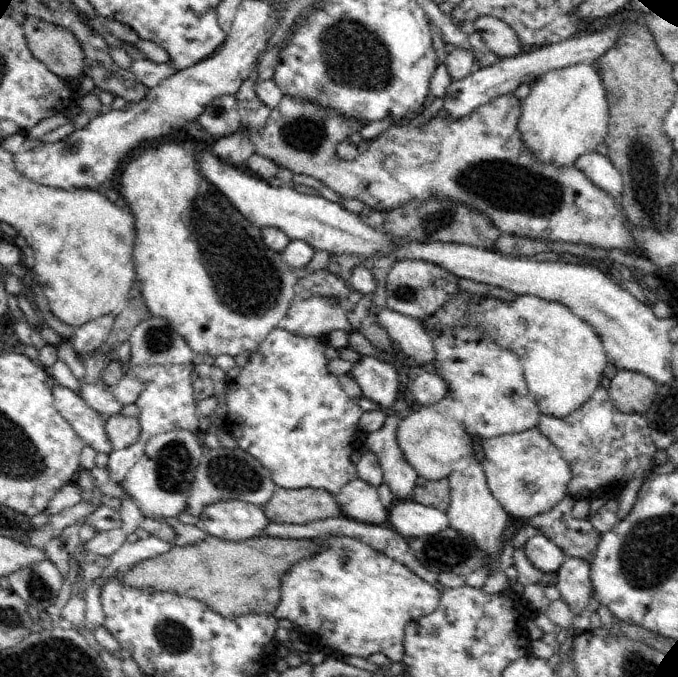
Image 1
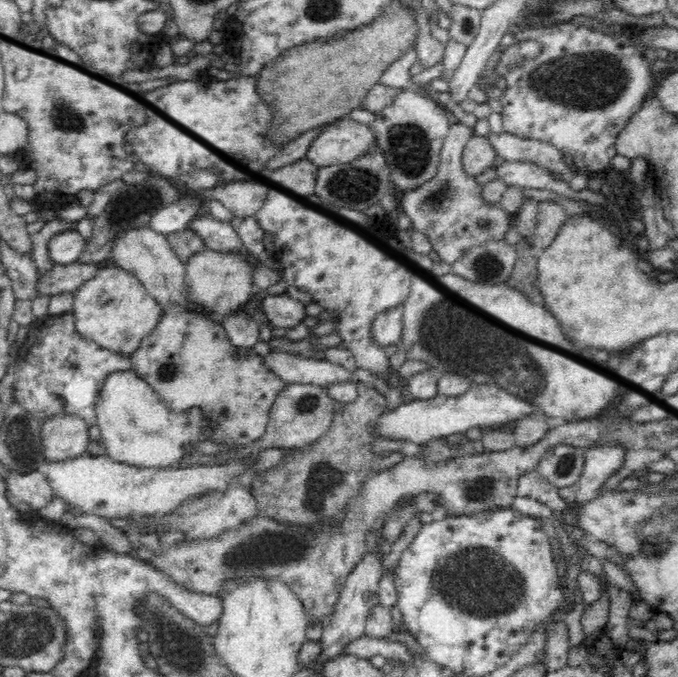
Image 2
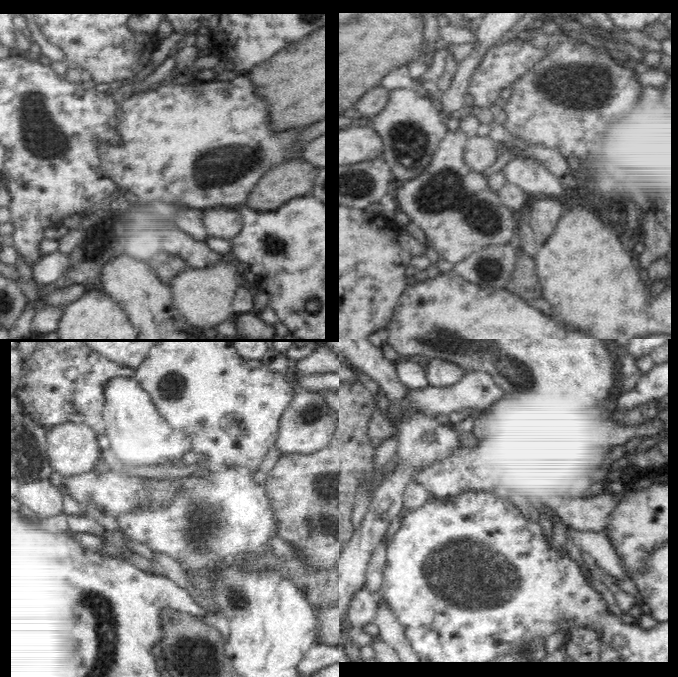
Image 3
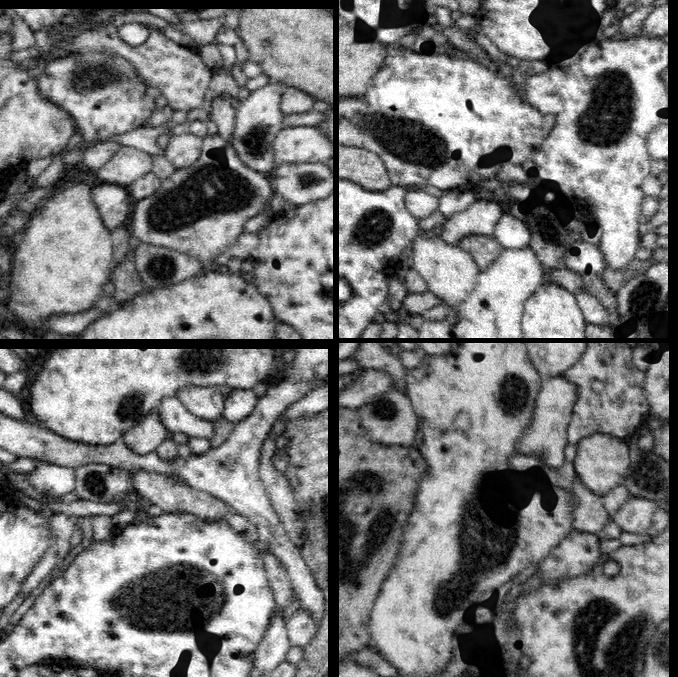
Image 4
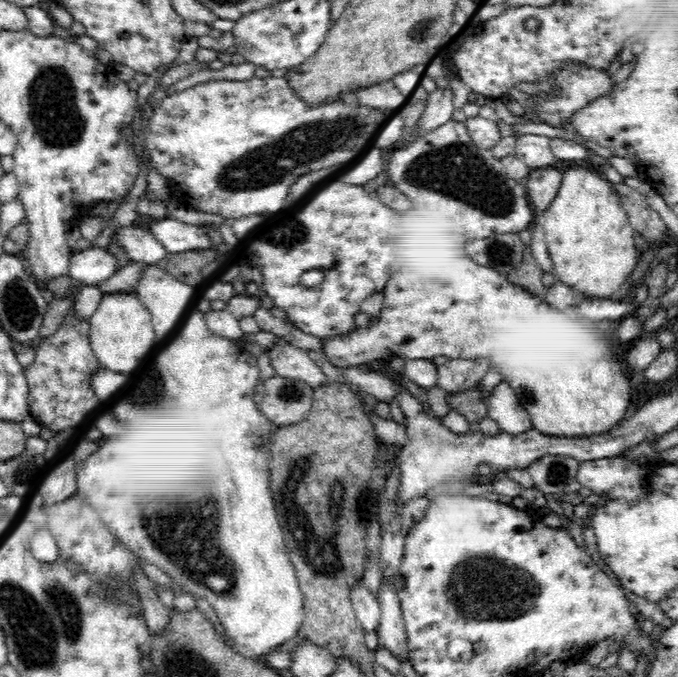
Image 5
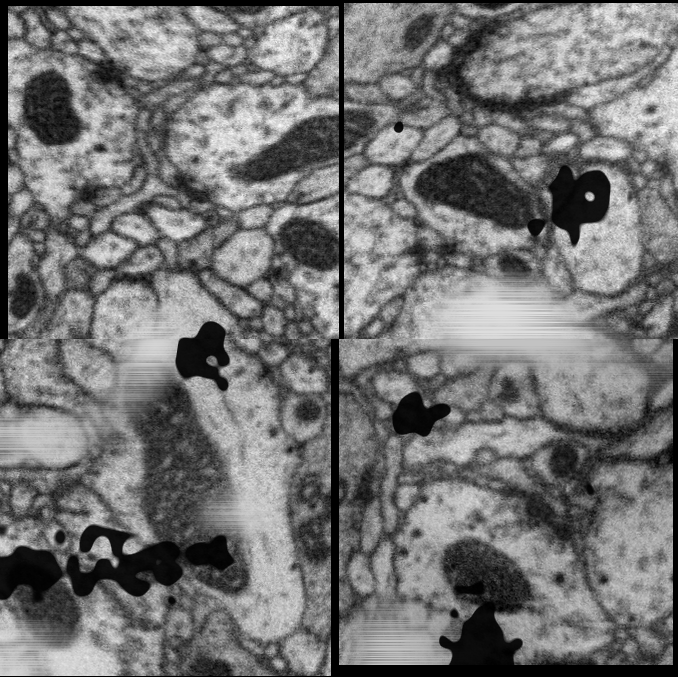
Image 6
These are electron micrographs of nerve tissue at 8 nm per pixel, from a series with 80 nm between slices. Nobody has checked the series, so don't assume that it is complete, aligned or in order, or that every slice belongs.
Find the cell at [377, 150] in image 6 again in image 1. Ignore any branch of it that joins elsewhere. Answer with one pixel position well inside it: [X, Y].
[236, 520]

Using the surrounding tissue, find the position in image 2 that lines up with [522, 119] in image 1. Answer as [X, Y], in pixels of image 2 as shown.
[296, 614]

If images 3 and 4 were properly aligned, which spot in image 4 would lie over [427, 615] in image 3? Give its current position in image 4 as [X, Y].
[227, 643]

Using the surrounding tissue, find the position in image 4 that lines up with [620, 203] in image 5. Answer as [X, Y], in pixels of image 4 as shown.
[34, 210]

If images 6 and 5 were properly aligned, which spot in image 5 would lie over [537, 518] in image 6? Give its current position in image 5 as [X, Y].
[539, 521]

